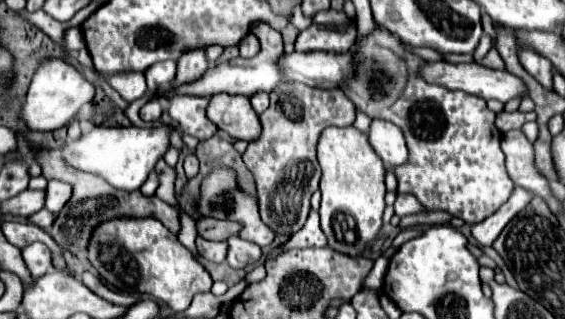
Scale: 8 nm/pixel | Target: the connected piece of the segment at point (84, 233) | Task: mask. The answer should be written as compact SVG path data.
M41 151L39 155L41 167L43 167L43 177L49 179L61 179L63 183L69 183L73 187L73 195L69 199L69 203L65 203L65 207L57 213L53 225L47 229L49 235L55 239L55 243L63 249L73 253L79 259L87 257L87 249L89 249L89 239L93 235L93 231L105 223L105 221L113 221L113 219L121 219L121 217L131 217L131 219L143 219L143 217L155 217L159 219L169 231L173 231L177 235L179 231L179 215L177 211L167 205L165 201L161 201L159 197L145 197L141 191L121 191L111 187L105 179L91 175L91 173L83 173L77 171L73 167L69 167L57 153L53 151Z

